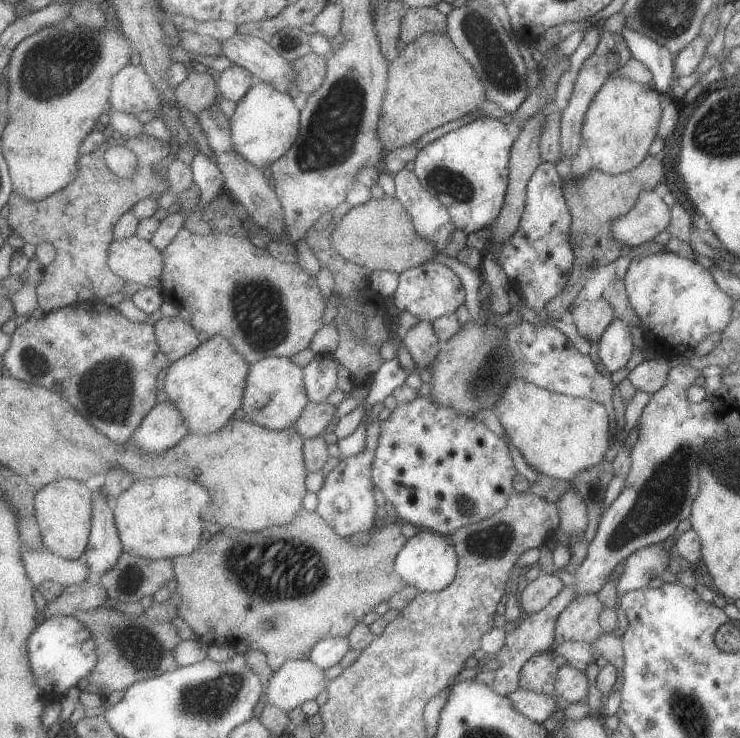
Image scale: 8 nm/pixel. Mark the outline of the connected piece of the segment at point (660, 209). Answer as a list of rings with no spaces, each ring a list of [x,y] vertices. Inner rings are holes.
[[[653,189],[640,192],[634,208],[626,216],[612,220],[612,234],[618,244],[630,248],[651,241],[670,226],[671,209]]]

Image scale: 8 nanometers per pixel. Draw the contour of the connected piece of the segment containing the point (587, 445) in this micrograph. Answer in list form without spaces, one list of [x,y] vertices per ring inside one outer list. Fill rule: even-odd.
[[[513,377],[502,398],[492,408],[498,414],[507,438],[530,467],[551,478],[574,480],[582,472],[606,458],[612,441],[608,437],[609,409],[582,397],[562,395]]]

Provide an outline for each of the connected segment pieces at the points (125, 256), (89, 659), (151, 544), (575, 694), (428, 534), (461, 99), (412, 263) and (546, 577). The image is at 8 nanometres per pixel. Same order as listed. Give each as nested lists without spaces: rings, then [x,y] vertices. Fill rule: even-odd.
[[[138,235],[113,243],[111,266],[127,282],[149,288],[162,287],[166,274],[165,253],[152,241]]]
[[[74,615],[46,617],[45,622],[38,626],[34,636],[30,638],[28,652],[38,686],[46,692],[50,700],[58,701],[61,701],[72,687],[78,687],[82,680],[88,678],[101,660],[92,630],[86,628],[86,624],[82,624],[82,620],[78,620]]]
[[[148,478],[136,481],[131,490],[115,501],[117,526],[127,552],[148,559],[190,556],[202,546],[202,512],[212,504],[212,494],[188,478]]]
[[[568,663],[559,668],[555,678],[555,694],[564,698],[569,704],[588,701],[589,682],[585,672],[580,672]]]
[[[430,529],[420,532],[410,539],[397,561],[397,572],[409,585],[421,592],[443,592],[456,582],[460,570],[460,556],[452,539]]]
[[[424,34],[392,62],[389,96],[380,120],[380,138],[388,152],[416,144],[428,132],[467,116],[487,100],[484,82],[449,34]]]
[[[397,197],[382,199],[351,208],[334,232],[334,245],[342,256],[368,271],[393,271],[400,276],[412,268],[433,262],[440,254],[438,244],[426,240],[406,206]]]
[[[533,572],[528,586],[520,594],[520,606],[524,615],[540,612],[564,590],[566,586],[554,574]]]

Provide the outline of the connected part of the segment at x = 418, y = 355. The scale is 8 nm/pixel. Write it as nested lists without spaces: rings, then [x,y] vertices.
[[[420,320],[416,323],[405,334],[403,342],[415,360],[417,371],[428,371],[434,360],[441,356],[441,337],[431,321]]]

